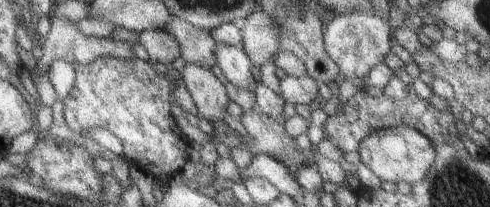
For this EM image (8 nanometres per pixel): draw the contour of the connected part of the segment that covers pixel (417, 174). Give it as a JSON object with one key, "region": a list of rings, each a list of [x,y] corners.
{"region":[[[406,126],[373,131],[357,143],[355,151],[361,165],[367,167],[375,177],[394,184],[401,181],[408,184],[420,181],[427,174],[434,159],[431,143]]]}

